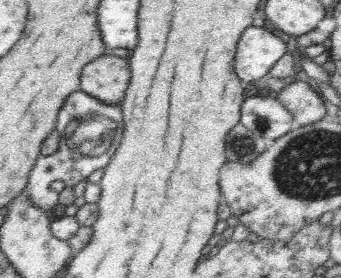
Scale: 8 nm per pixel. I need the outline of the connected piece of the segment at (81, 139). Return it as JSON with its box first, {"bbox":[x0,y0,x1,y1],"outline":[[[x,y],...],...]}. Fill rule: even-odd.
{"bbox":[23,90,123,213],"outline":[[[81,90],[72,93],[65,100],[57,118],[55,130],[61,136],[58,151],[53,155],[39,156],[28,175],[28,181],[23,191],[28,193],[31,203],[43,210],[44,213],[50,211],[59,204],[59,193],[52,190],[52,181],[64,181],[66,186],[74,187],[80,181],[87,180],[88,176],[96,169],[104,169],[123,139],[123,128],[123,114],[120,106],[100,104],[94,97],[83,93]]]}

